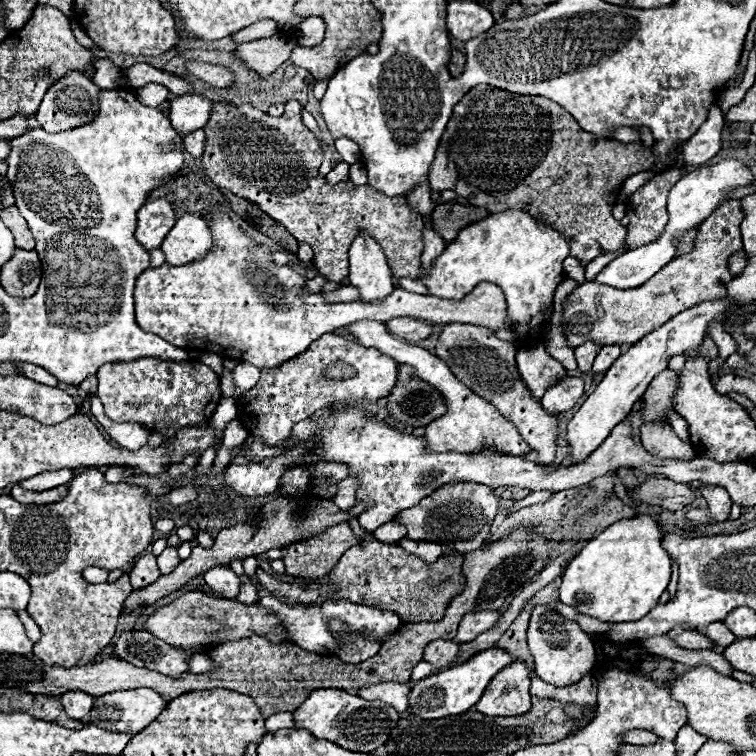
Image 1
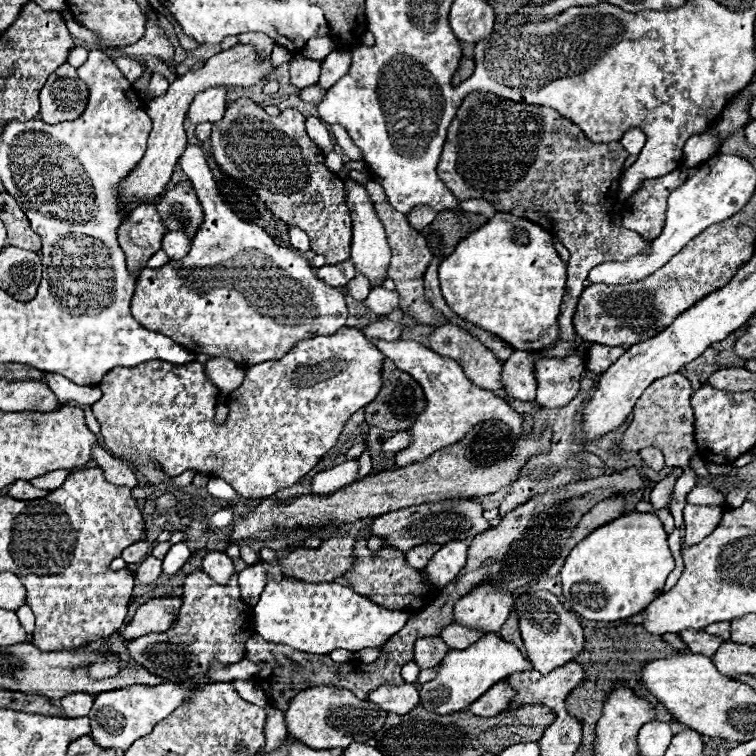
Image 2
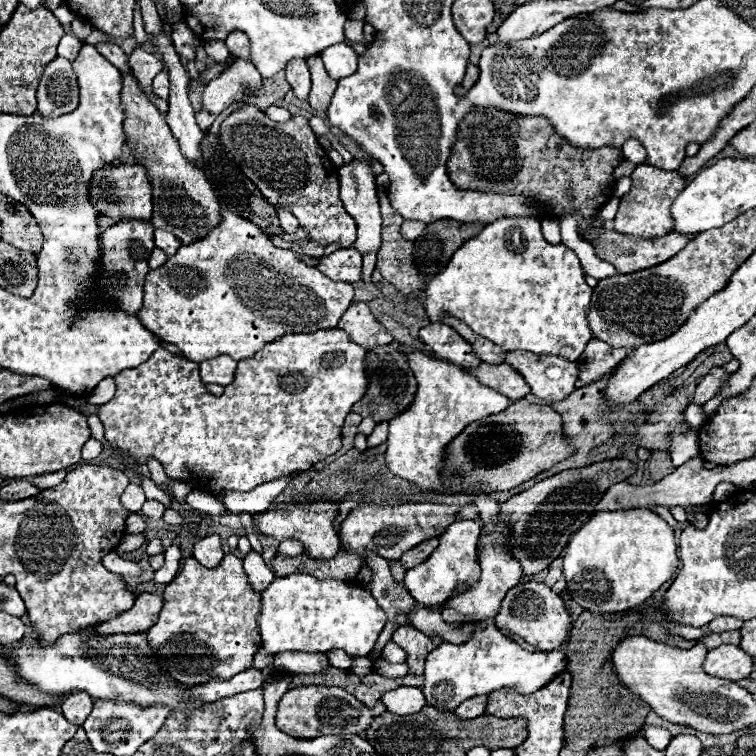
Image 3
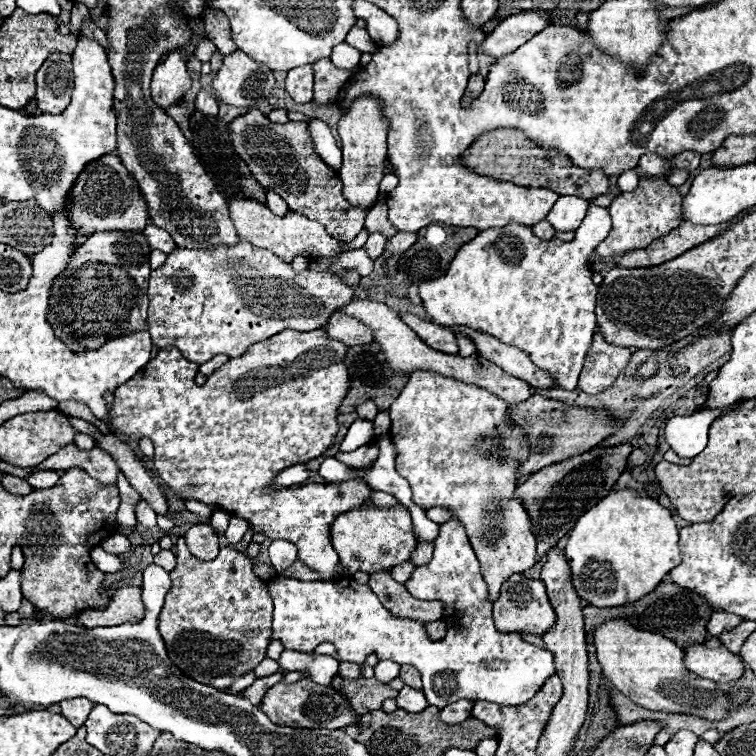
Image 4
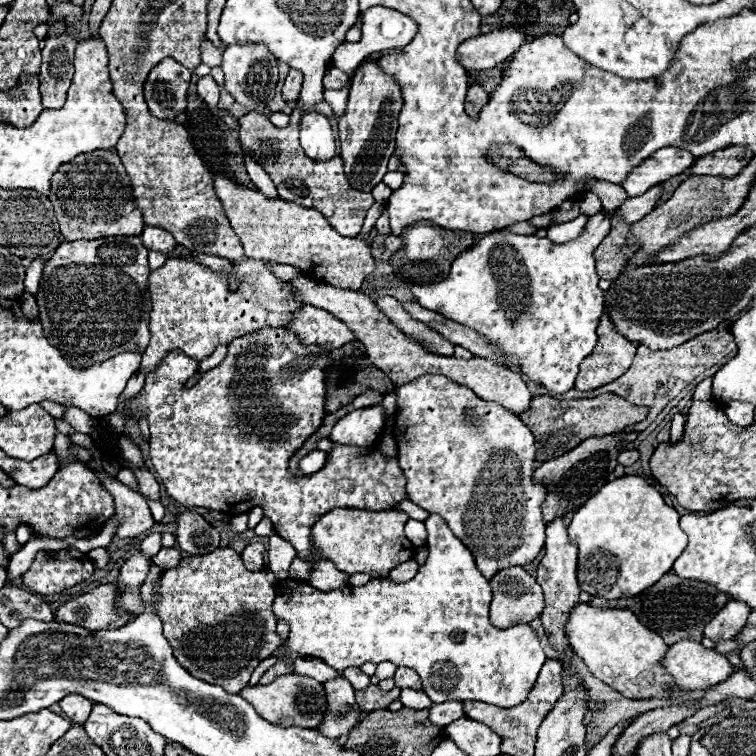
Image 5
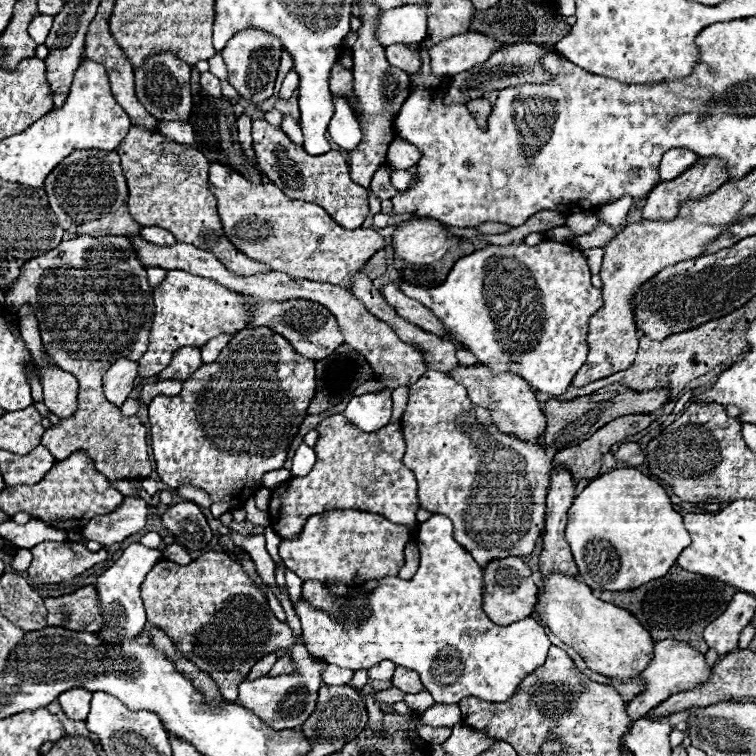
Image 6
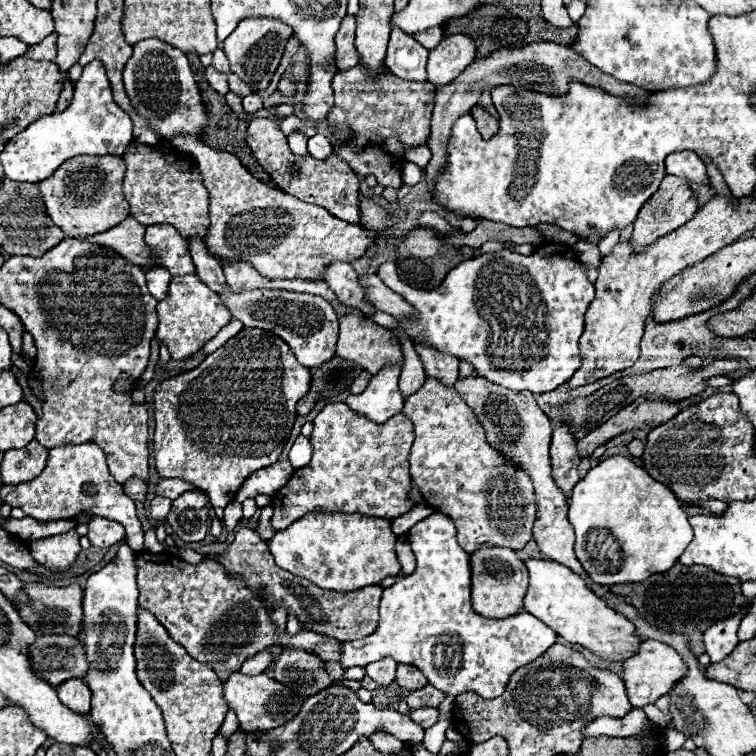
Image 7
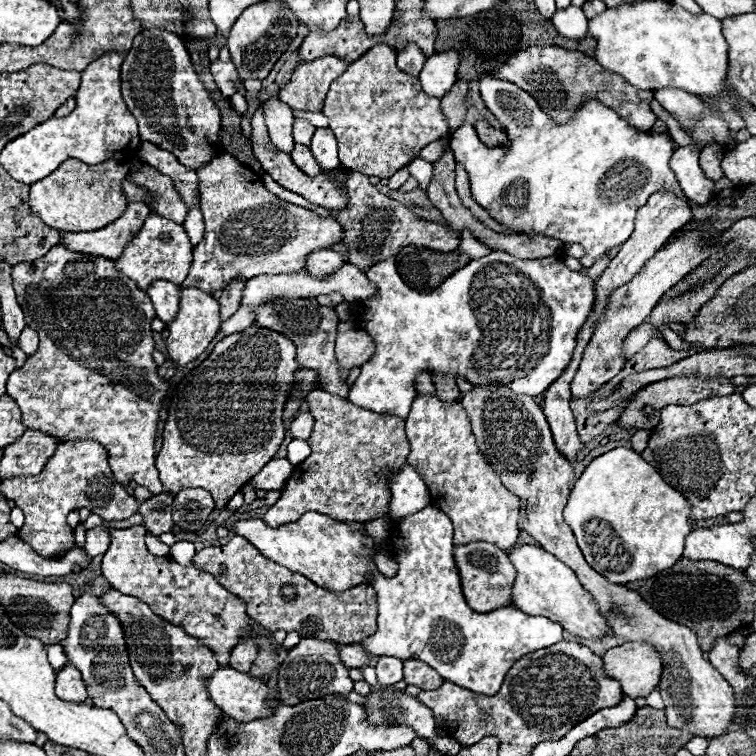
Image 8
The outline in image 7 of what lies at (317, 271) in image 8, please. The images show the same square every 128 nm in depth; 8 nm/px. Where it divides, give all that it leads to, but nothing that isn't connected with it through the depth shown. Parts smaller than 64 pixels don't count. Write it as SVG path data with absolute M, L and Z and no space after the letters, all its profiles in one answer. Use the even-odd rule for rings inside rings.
M334 262L326 268L326 284L334 290L338 300L346 306L360 308L366 316L376 312L376 306L366 298L364 286L360 284L358 272L346 262Z

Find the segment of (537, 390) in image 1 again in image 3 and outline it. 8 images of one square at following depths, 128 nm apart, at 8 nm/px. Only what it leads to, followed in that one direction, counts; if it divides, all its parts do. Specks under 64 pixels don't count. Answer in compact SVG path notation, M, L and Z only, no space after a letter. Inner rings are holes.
M482 362L476 370L468 370L468 372L472 376L476 376L480 380L480 384L508 396L510 400L520 400L520 398L526 398L526 394L530 394L528 382L520 376L520 372L516 372L508 364L490 366L490 364Z

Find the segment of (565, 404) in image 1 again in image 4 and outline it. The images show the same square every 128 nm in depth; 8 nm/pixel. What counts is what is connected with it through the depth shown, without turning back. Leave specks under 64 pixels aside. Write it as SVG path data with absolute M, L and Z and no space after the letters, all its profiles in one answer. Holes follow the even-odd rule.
M452 326L452 330L464 330L476 344L478 348L478 356L498 364L502 370L506 370L508 374L528 382L532 388L540 388L540 390L548 390L548 388L556 388L556 380L550 372L544 372L540 368L536 368L532 364L532 360L528 360L528 354L522 352L520 348L516 346L508 346L508 344L502 344L500 340L492 338L492 336L486 336L486 334L480 334L468 326Z

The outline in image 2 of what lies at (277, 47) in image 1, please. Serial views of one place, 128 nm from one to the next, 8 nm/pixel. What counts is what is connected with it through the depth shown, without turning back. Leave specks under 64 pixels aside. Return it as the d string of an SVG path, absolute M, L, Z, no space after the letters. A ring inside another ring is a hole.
M238 44L238 46L232 46L230 50L224 50L216 56L212 56L200 70L196 72L186 72L182 78L178 78L176 82L170 84L168 92L152 102L148 102L146 106L146 112L148 116L152 118L152 132L150 132L150 138L148 138L148 150L142 158L142 162L130 172L130 176L122 182L122 192L120 196L126 200L126 206L128 204L134 204L134 202L154 202L156 196L160 196L160 192L164 190L164 186L168 184L170 176L172 176L172 170L180 158L180 154L184 152L186 148L186 132L184 132L184 118L186 118L186 110L188 110L188 104L192 104L194 96L210 86L226 86L226 84L234 84L234 86L254 86L258 84L260 80L264 80L266 76L270 76L274 70L272 66L272 58L264 58L260 60L258 52L254 50L254 46L250 44Z

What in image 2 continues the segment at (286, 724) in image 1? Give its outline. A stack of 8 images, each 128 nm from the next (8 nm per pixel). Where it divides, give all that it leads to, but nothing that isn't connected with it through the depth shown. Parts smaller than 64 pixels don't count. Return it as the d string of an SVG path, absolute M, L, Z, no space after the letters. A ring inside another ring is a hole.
M268 708L264 754L278 748L278 744L282 744L286 738L288 738L288 728L286 728L286 722L284 722L284 712L276 710L276 708Z

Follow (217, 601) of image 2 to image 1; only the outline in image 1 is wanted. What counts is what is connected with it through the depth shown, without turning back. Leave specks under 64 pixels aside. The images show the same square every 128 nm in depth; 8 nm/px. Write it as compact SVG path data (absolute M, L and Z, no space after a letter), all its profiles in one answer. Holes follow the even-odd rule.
M126 630L116 638L112 654L138 668L162 672L164 676L180 676L188 672L186 658L194 652L168 646L146 630Z

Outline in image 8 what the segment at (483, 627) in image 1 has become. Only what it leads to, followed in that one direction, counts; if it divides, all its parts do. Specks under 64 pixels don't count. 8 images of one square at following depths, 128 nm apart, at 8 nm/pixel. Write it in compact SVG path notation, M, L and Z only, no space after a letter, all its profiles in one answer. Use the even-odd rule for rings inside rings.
M418 394L406 418L410 440L408 464L426 482L432 506L446 512L454 524L454 542L490 542L504 550L514 548L520 536L520 498L500 482L500 476L486 464L470 430L470 420L460 402L442 404L436 394Z

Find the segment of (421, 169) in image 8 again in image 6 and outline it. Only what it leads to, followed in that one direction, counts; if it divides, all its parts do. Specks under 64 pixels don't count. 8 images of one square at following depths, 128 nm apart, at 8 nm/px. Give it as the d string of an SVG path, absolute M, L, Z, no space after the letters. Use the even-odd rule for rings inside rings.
M392 170L392 186L396 190L406 190L414 182L414 176L406 170Z

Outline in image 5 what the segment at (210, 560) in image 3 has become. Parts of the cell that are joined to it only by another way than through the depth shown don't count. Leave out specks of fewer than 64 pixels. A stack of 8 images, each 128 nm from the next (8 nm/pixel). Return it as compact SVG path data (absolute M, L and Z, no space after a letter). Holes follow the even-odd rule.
M184 512L178 516L176 530L178 548L188 554L210 554L218 548L220 536L214 526L210 526L200 514Z

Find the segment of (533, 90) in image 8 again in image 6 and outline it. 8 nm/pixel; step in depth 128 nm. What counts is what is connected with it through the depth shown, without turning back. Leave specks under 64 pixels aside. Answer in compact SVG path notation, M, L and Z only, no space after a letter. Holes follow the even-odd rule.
M536 44L504 46L492 58L488 58L484 64L478 64L468 72L456 74L452 78L452 86L450 86L450 92L444 102L446 104L466 104L468 100L480 98L484 92L490 92L490 90L502 90L508 86L518 86L518 84L528 84L528 82L544 82L550 78L548 72L544 72L540 66L540 58L546 52L548 52L546 48L540 48Z

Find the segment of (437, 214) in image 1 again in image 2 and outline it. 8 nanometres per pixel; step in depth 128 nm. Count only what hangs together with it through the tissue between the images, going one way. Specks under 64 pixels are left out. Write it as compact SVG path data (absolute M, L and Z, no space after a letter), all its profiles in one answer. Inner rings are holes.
M444 210L444 212L438 212L436 220L432 224L428 224L428 228L424 228L422 234L428 240L430 250L438 258L446 258L446 256L452 254L454 246L464 236L468 236L476 228L484 226L486 220L488 220L486 216L476 216L476 214L470 214L470 212Z

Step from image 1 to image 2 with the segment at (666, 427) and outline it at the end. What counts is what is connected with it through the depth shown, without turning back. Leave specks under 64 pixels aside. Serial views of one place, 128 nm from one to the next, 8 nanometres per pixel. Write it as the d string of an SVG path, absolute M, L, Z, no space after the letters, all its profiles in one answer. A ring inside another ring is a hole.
M646 447L639 451L643 461L654 470L661 470L665 467L665 460L661 449L657 447Z

